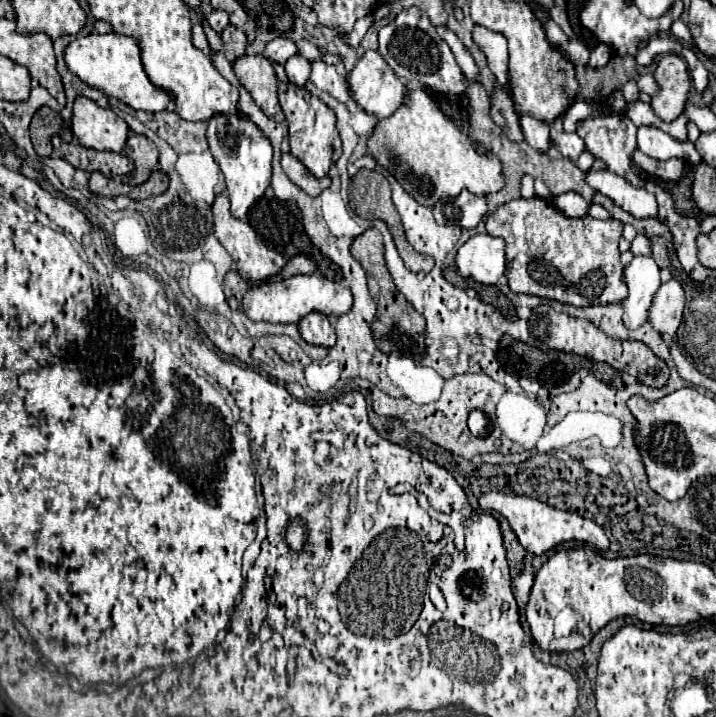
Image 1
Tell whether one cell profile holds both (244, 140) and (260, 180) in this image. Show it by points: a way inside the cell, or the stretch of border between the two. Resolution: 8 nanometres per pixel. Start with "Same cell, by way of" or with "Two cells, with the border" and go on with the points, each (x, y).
Same cell, by way of (253, 173)

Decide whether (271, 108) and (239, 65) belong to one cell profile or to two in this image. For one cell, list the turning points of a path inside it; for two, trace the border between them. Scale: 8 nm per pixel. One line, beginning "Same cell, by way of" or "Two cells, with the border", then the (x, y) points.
Same cell, by way of (271, 100)

